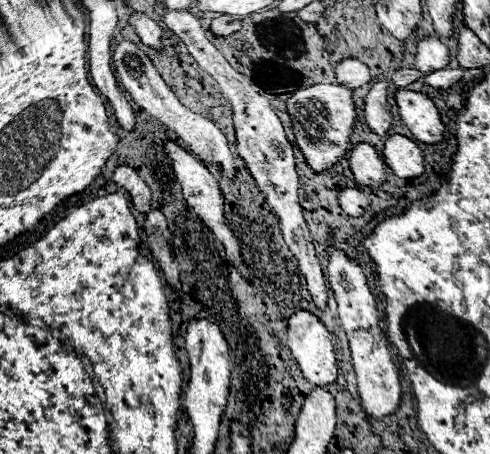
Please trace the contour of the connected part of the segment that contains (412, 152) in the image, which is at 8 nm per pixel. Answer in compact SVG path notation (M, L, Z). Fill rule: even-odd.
M401 134L389 136L389 140L385 142L385 148L383 148L383 158L385 158L387 166L399 178L405 178L405 180L417 178L425 170L421 148L411 138L401 136Z

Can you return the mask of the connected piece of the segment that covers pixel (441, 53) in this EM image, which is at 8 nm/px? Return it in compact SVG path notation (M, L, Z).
M423 38L417 42L417 54L415 54L415 68L423 74L431 74L435 70L441 70L449 64L449 48L437 38Z

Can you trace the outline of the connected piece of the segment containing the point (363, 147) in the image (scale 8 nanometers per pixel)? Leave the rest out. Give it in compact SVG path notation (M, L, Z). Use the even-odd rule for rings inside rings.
M357 144L349 154L349 166L353 170L353 176L357 184L379 188L385 182L387 166L379 158L373 146L369 144Z

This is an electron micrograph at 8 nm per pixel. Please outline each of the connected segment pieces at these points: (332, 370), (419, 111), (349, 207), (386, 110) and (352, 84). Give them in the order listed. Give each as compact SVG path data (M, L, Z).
M299 310L289 318L289 332L287 332L287 344L297 358L299 368L303 370L303 376L315 384L315 386L329 386L337 380L337 358L333 350L333 340L325 324L309 310Z
M401 88L395 100L399 106L399 116L415 140L423 144L437 144L443 140L445 126L427 94Z
M345 188L339 194L339 204L349 216L363 216L369 208L369 200L357 188Z
M375 82L369 90L369 94L365 96L365 122L379 136L389 132L389 128L393 124L393 114L391 114L391 106L387 100L385 82Z
M347 58L341 64L337 64L335 66L335 76L337 76L337 82L341 86L347 86L351 90L353 88L361 88L361 86L371 82L369 68L357 58Z

